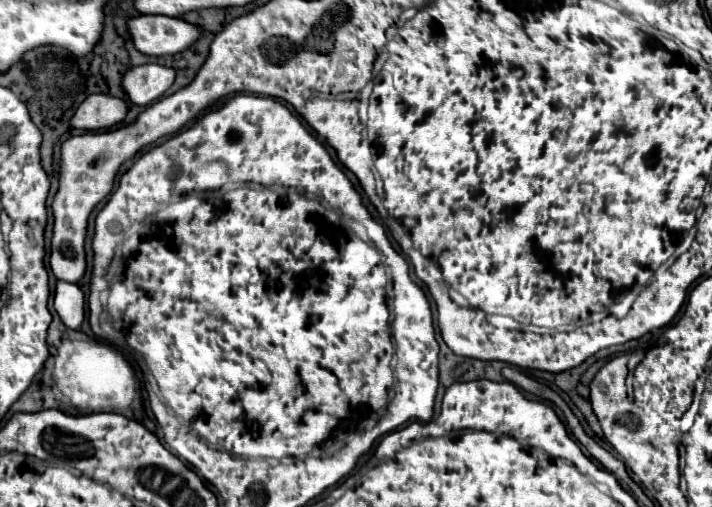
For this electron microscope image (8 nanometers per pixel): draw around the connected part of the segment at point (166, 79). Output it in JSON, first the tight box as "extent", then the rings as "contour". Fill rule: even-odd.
{"extent":[122,64,176,106],"contour":[[[144,64],[130,68],[128,74],[124,74],[122,84],[132,104],[150,106],[174,84],[174,78],[176,70],[170,66]]]}

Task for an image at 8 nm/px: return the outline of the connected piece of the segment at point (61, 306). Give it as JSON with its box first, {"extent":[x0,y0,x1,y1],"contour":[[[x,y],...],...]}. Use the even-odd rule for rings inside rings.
{"extent":[54,282,84,330],"contour":[[[68,282],[56,284],[54,308],[68,328],[80,330],[84,322],[84,294],[76,284],[68,284]]]}

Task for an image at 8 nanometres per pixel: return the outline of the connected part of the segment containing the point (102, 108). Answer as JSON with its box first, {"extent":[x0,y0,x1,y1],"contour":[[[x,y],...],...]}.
{"extent":[72,94,128,130],"contour":[[[92,94],[88,96],[76,114],[72,116],[72,128],[78,130],[110,130],[116,124],[124,122],[128,116],[128,104],[122,98],[114,98],[108,94]]]}

